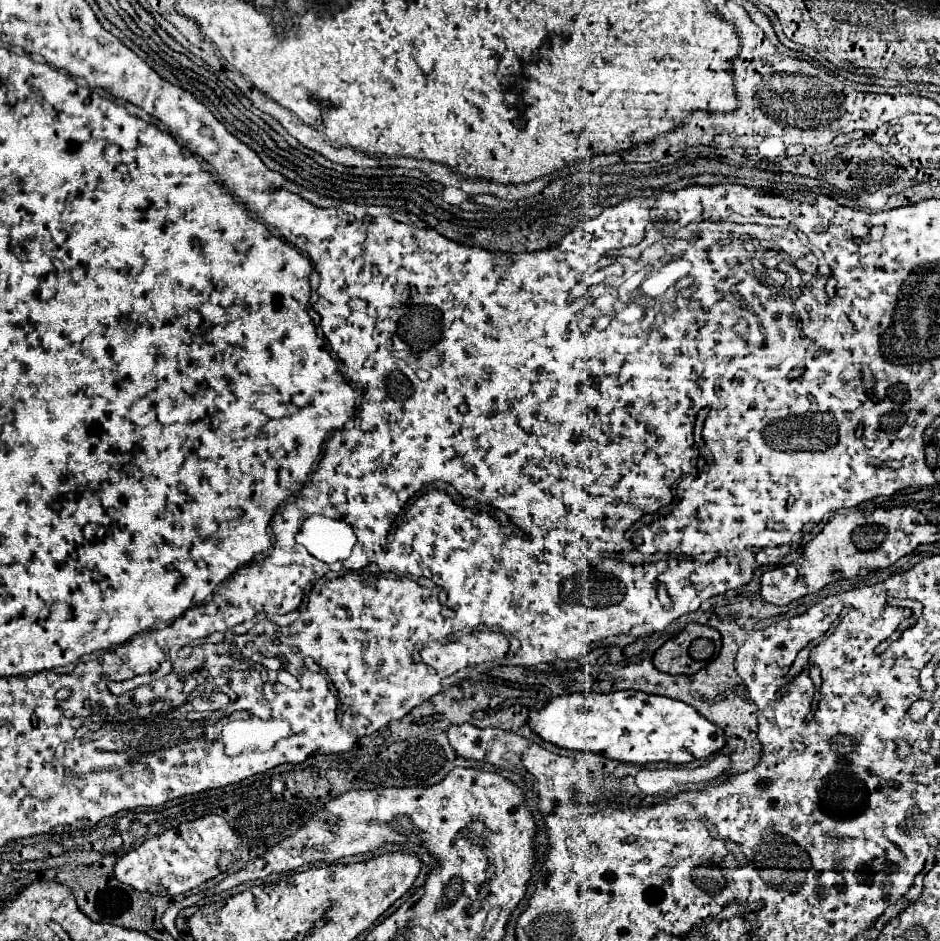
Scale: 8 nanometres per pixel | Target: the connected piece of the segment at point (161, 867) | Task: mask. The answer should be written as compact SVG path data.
M209 814L193 822L183 822L179 828L165 830L145 840L139 848L127 852L117 860L113 874L117 880L133 886L135 890L153 892L153 886L161 884L165 886L165 890L171 890L167 892L169 896L175 896L207 882L209 878L219 876L221 870L217 862L221 858L221 852L223 850L237 852L239 848L241 848L239 836L227 824L227 820L217 814Z

